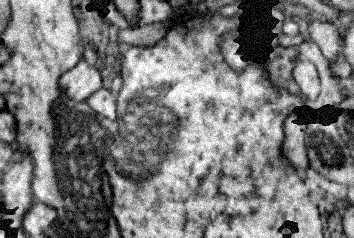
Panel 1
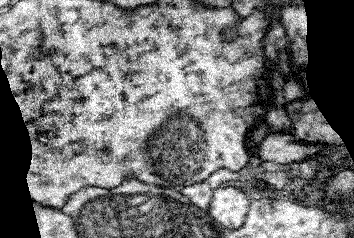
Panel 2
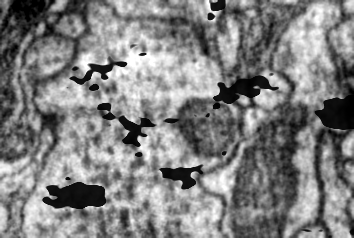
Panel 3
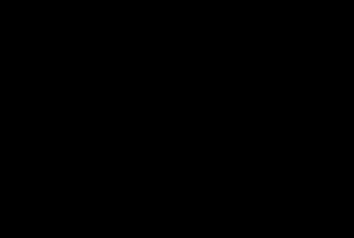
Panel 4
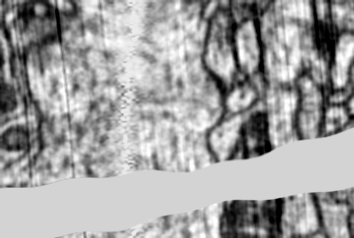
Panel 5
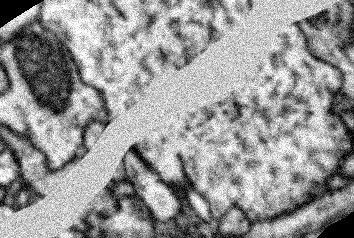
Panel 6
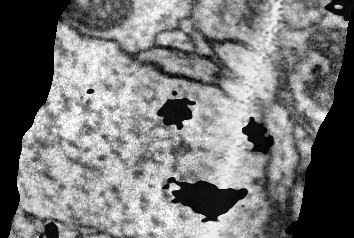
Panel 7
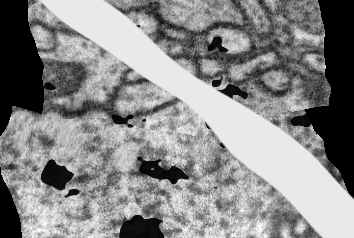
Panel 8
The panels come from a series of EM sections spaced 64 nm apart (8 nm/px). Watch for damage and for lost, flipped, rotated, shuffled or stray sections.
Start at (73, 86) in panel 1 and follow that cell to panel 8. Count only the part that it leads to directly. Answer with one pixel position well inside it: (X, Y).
(235, 41)

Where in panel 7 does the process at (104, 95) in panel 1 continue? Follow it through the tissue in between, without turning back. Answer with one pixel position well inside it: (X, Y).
(178, 39)

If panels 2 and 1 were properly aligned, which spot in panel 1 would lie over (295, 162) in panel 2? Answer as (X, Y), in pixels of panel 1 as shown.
(115, 5)

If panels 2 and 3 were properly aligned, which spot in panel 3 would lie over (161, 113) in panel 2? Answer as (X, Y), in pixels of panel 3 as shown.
(167, 133)

